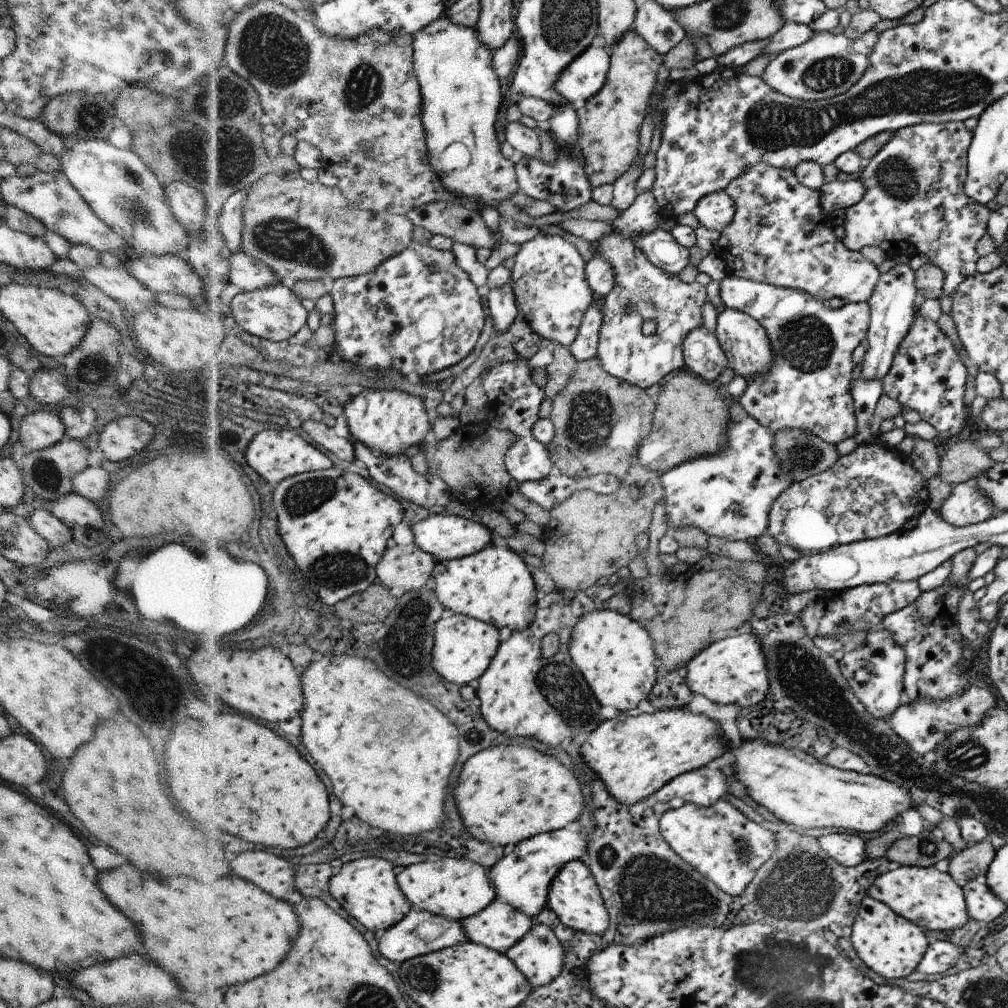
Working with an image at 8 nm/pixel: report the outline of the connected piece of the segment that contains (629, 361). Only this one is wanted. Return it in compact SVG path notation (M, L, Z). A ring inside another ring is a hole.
M646 190L642 194L637 194L634 202L626 210L620 211L618 218L609 222L614 226L614 232L604 236L601 240L596 240L599 243L597 254L603 259L607 259L615 267L616 273L615 288L606 297L601 298L603 324L596 358L600 362L600 366L603 366L604 370L614 378L624 380L628 384L635 384L643 389L652 386L652 384L663 383L676 370L686 369L686 358L683 354L682 344L692 330L703 325L702 306L707 304L706 286L696 281L684 283L679 275L670 274L657 267L636 246L636 238L640 238L644 234L652 234L657 229L659 218L659 203L652 191ZM648 320L656 322L656 332L650 336L644 336L642 325Z

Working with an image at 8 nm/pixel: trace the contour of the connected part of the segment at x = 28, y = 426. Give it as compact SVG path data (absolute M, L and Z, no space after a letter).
M44 410L24 416L19 433L26 453L47 448L66 437L60 415Z

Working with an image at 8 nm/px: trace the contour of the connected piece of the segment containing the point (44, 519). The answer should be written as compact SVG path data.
M46 506L28 514L26 518L30 526L49 542L50 548L62 548L72 540L72 532L60 522L56 516L46 509Z

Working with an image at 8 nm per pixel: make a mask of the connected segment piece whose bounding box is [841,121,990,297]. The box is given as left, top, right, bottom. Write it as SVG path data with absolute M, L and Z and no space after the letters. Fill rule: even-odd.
M962 121L947 123L920 123L894 132L895 136L872 158L861 172L866 194L862 201L845 209L843 227L845 237L841 240L848 250L860 251L864 246L874 246L887 252L890 258L900 255L924 254L934 266L944 271L946 280L943 296L954 294L958 285L977 273L979 259L978 242L987 235L990 211L986 205L979 205L965 191L971 141L974 132L969 131Z

